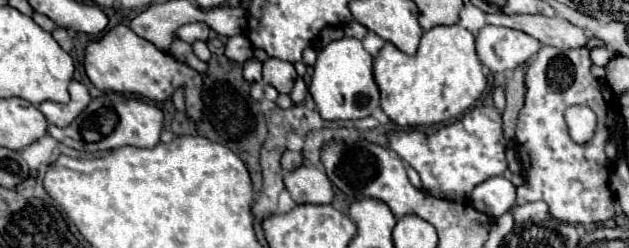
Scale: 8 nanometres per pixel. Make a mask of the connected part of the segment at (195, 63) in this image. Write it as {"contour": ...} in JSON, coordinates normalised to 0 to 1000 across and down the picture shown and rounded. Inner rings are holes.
{"contour":[[[277,161],[273,169],[273,185],[270,185],[270,202],[267,202],[283,250],[289,250],[289,258],[299,258],[302,274],[308,274],[312,290],[328,290],[328,250],[321,250],[318,234],[312,234],[308,226],[308,210],[305,210],[305,185],[299,177],[299,169],[289,169],[289,161]]]}

